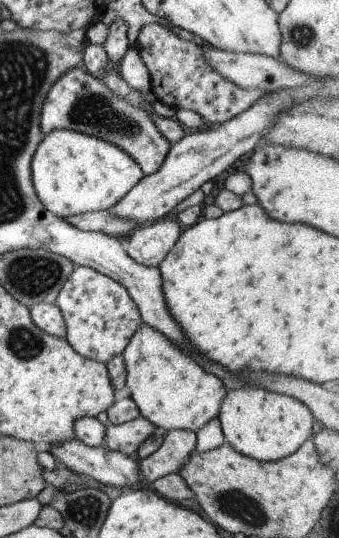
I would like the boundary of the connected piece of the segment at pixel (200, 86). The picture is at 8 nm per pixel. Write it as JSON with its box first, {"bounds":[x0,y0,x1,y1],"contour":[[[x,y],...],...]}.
{"bounds":[136,24,269,126],"contour":[[[160,24],[145,25],[136,36],[136,47],[142,63],[146,66],[149,73],[149,91],[152,92],[156,101],[164,105],[170,105],[174,109],[189,109],[200,115],[202,123],[206,122],[209,126],[216,126],[224,123],[226,119],[242,113],[246,107],[250,107],[260,96],[269,94],[267,90],[245,90],[238,87],[231,81],[224,79],[216,73],[205,61],[201,53],[201,47],[192,41],[185,41],[174,35],[168,28]]]}

